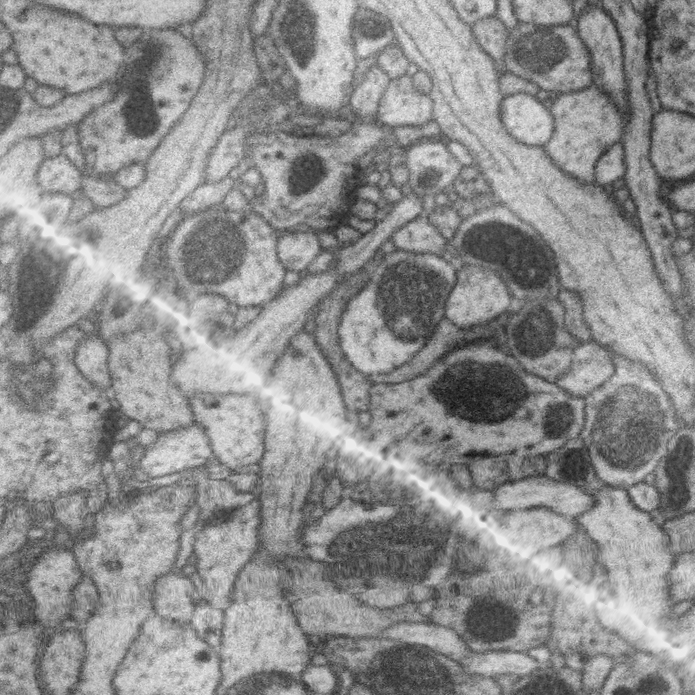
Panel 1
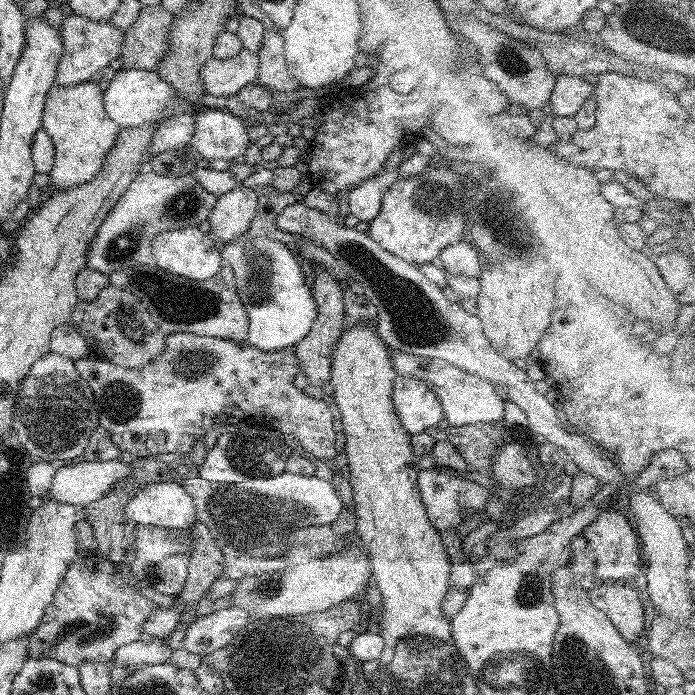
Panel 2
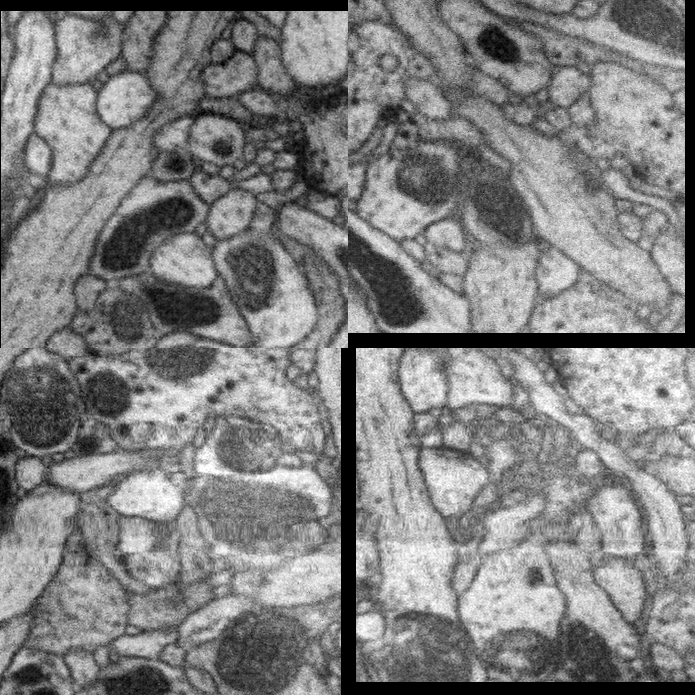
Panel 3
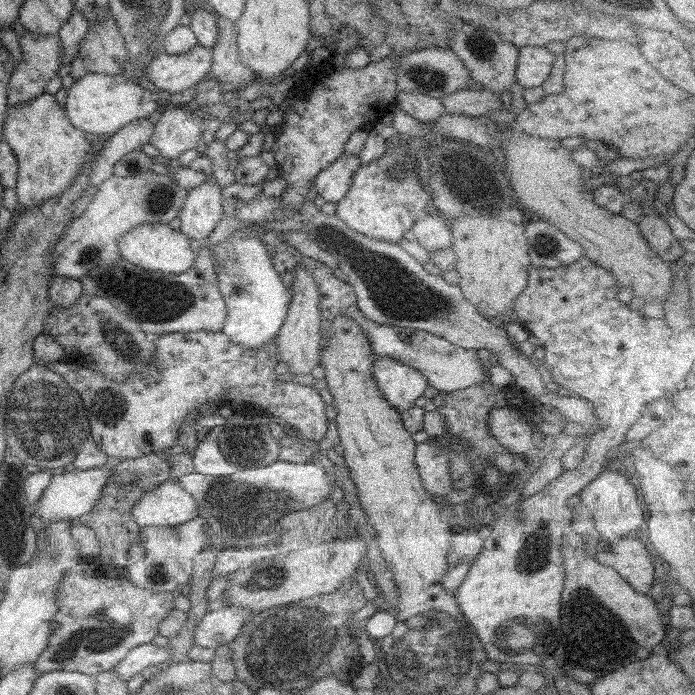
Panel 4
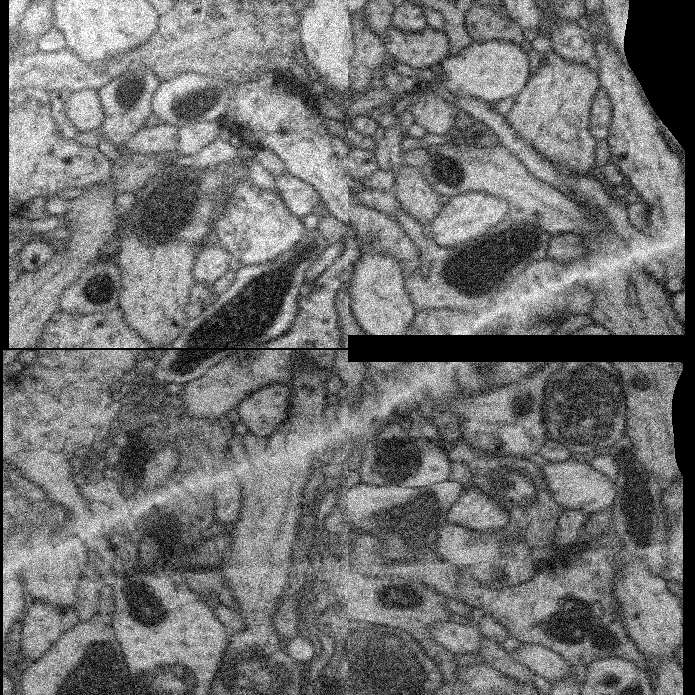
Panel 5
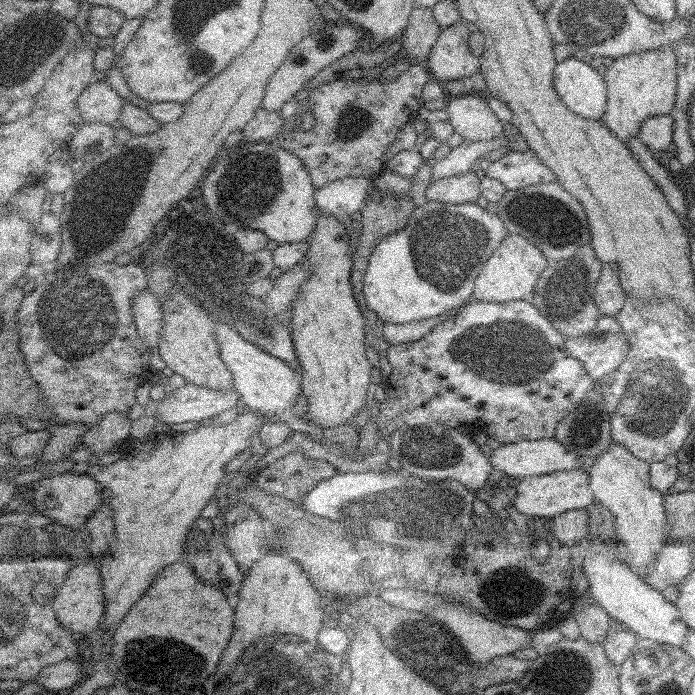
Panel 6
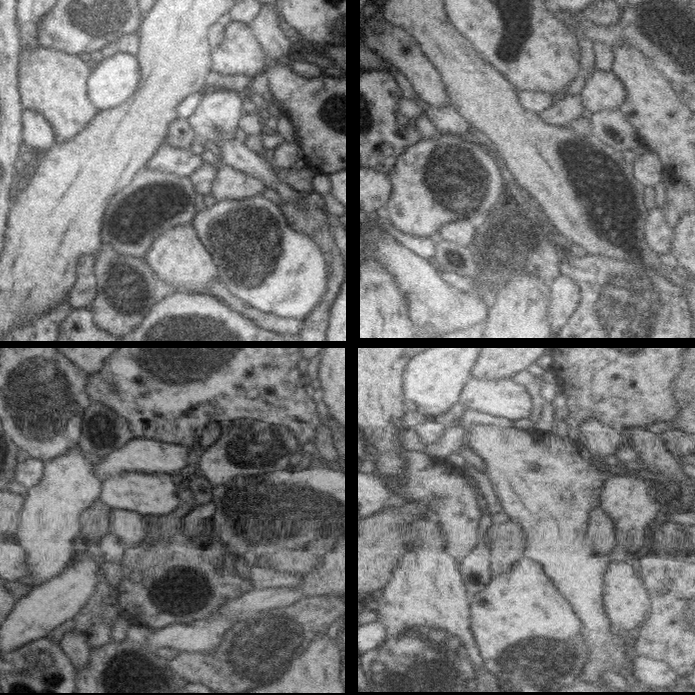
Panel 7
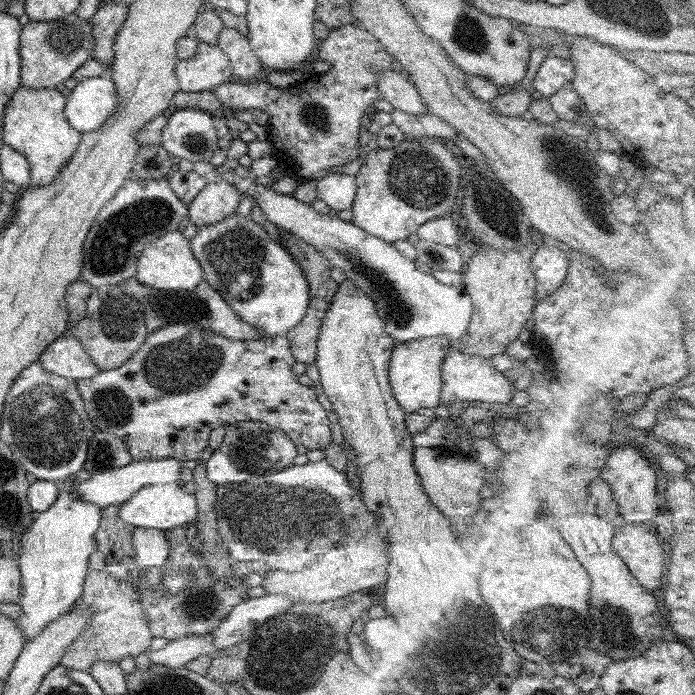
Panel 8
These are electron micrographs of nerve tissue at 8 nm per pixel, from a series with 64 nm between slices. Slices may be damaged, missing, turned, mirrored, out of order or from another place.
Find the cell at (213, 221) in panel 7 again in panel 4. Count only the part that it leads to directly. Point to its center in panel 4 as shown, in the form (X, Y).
(257, 300)

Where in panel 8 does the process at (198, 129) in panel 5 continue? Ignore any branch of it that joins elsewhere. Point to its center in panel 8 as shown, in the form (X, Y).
(397, 90)

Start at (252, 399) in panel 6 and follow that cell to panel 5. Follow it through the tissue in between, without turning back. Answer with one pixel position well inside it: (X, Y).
(264, 410)

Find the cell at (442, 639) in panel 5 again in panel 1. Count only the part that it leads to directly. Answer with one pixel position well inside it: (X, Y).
(425, 635)

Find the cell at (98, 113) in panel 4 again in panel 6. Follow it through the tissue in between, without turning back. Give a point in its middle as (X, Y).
(581, 88)

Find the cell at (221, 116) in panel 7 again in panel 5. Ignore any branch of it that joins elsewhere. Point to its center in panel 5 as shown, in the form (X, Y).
(437, 116)

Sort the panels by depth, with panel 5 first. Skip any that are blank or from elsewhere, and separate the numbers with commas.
5, 4, 2, 3, 8, 1, 7, 6

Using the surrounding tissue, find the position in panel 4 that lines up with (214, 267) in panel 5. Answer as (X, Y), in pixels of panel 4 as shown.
(429, 240)

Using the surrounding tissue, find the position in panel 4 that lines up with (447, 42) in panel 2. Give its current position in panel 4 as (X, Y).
(410, 24)

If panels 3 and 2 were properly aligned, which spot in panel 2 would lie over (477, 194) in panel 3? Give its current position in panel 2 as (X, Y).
(492, 214)

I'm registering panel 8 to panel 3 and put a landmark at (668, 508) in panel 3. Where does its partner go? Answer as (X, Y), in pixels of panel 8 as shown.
(679, 472)

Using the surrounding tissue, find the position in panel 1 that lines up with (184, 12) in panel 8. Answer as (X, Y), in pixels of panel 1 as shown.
(416, 46)

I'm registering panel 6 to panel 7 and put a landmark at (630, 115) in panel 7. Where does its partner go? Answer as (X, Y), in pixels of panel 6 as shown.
(76, 125)

